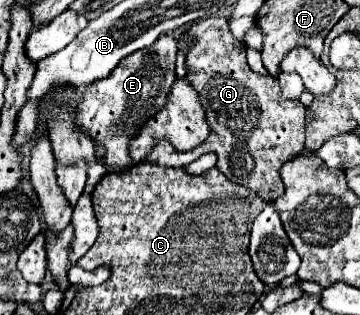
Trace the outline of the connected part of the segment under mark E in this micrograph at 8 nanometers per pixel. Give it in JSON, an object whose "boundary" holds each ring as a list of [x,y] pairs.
{"boundary":[[[161,35],[149,49],[141,49],[129,57],[123,57],[109,77],[99,79],[87,87],[83,101],[77,107],[77,125],[85,127],[93,141],[105,143],[105,165],[109,165],[111,171],[121,171],[133,163],[127,153],[129,137],[133,137],[133,133],[137,133],[137,129],[153,113],[157,113],[161,105],[165,105],[169,87],[173,87],[173,81],[177,79],[175,53],[177,41],[171,35]]]}

